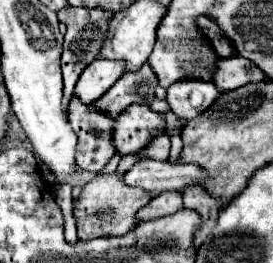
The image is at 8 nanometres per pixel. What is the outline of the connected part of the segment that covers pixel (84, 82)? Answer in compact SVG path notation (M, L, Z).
M96 59L80 75L76 95L80 101L98 101L122 75L126 63L120 59Z

